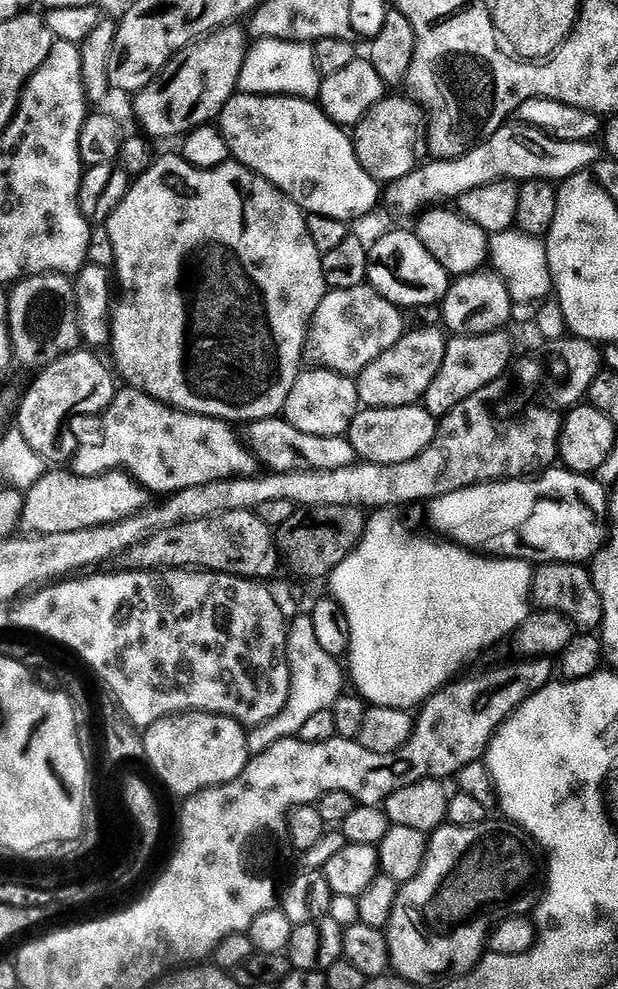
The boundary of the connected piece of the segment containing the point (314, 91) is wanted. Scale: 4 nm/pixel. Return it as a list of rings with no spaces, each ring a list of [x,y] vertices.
[[[260,38],[251,45],[244,60],[238,85],[240,92],[257,94],[283,94],[316,98],[320,94],[322,73],[316,67],[313,45],[295,44],[292,38]]]

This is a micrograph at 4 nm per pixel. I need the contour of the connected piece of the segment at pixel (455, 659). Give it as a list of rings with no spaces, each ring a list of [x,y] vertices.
[[[384,506],[381,507],[379,510],[373,511],[376,512],[367,517],[366,523],[364,525],[364,537],[360,540],[360,545],[354,549],[351,554],[349,554],[346,559],[344,559],[343,562],[337,566],[331,574],[326,577],[326,585],[328,584],[328,588],[330,591],[331,599],[336,600],[339,602],[339,604],[342,606],[342,610],[346,614],[346,618],[350,622],[350,646],[348,647],[348,651],[346,653],[346,668],[347,671],[350,673],[350,680],[352,683],[352,680],[354,683],[356,683],[356,688],[358,691],[361,692],[362,695],[365,696],[366,699],[368,699],[367,703],[372,706],[404,706],[407,705],[408,700],[408,684],[436,684],[439,685],[441,683],[440,676],[448,676],[451,674],[452,671],[455,670],[456,667],[459,666],[459,664],[464,664],[467,662],[468,659],[471,658],[472,655],[475,654],[475,652],[480,652],[483,650],[483,648],[488,648],[491,646],[491,644],[496,644],[499,642],[500,639],[503,638],[503,636],[511,637],[514,632],[514,624],[512,628],[512,620],[516,620],[515,622],[523,622],[528,619],[530,615],[530,609],[528,609],[528,604],[530,608],[530,597],[532,594],[532,573],[534,571],[533,565],[530,563],[527,564],[526,561],[524,561],[524,558],[505,558],[503,555],[500,554],[481,554],[479,551],[476,550],[469,550],[455,542],[449,542],[447,539],[444,538],[436,538],[440,540],[427,540],[424,536],[415,536],[414,533],[411,532],[410,529],[407,528],[406,525],[403,524],[402,521],[400,521],[400,516],[393,510],[391,507]]]

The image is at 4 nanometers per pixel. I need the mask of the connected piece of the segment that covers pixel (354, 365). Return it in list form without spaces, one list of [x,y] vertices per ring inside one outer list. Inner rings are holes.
[[[365,282],[353,288],[334,288],[325,291],[322,302],[312,314],[312,322],[308,325],[308,339],[306,341],[307,359],[312,359],[313,365],[331,368],[333,372],[345,374],[359,374],[374,358],[382,355],[390,346],[404,337],[404,316],[400,305],[391,302],[382,295],[377,288]]]

